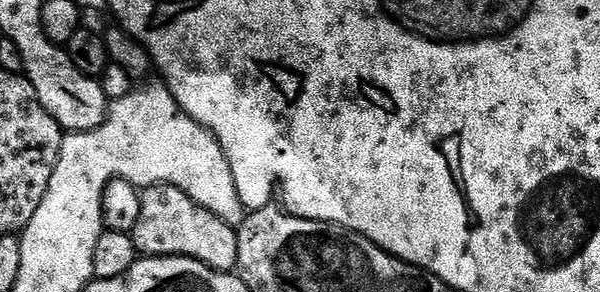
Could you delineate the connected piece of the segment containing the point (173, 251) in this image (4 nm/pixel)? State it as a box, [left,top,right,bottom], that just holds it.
[132,185,238,270]

